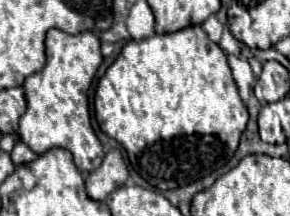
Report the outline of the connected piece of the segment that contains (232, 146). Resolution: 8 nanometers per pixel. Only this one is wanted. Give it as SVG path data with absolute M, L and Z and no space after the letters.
M192 25L192 27L186 27L186 29L180 29L176 33L166 33L166 35L152 35L148 39L142 39L142 41L128 41L122 49L122 53L118 55L118 59L108 67L108 71L104 73L104 77L98 81L98 87L96 87L96 97L94 97L94 109L96 109L96 121L100 125L100 129L116 139L118 143L124 145L124 149L128 151L128 161L130 165L138 171L138 175L142 179L146 179L152 187L160 189L160 191L166 191L166 189L176 189L176 187L182 187L182 185L188 185L196 179L202 179L206 175L210 175L212 171L216 171L218 167L222 167L232 155L234 151L238 149L238 141L240 141L240 135L242 131L246 129L246 123L248 123L248 109L244 107L240 95L238 95L238 87L232 79L232 73L230 73L230 67L228 67L228 59L226 59L226 53L216 45L216 43L210 43L208 35L204 33L204 29L200 25Z

